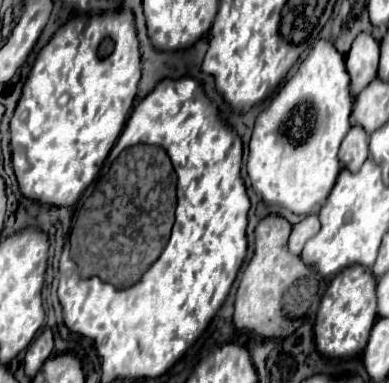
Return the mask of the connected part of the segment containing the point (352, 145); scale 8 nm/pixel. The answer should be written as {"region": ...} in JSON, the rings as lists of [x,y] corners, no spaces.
{"region":[[[353,126],[341,144],[339,160],[343,168],[357,172],[367,158],[369,158],[369,136],[361,126]]]}

